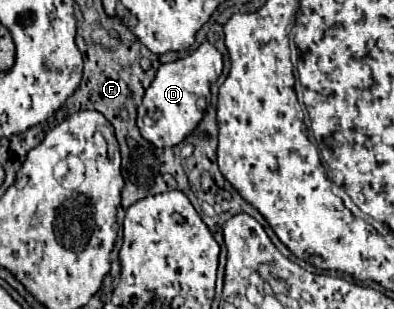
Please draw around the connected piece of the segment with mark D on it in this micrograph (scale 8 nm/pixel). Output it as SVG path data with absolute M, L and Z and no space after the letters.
M203 42L193 54L189 54L181 60L163 64L157 70L153 84L147 88L147 92L143 96L143 104L139 106L137 126L141 130L141 136L145 140L149 140L151 144L155 144L157 148L177 146L201 122L203 112L197 110L197 100L209 98L209 88L219 78L221 70L223 70L221 54L209 42Z

